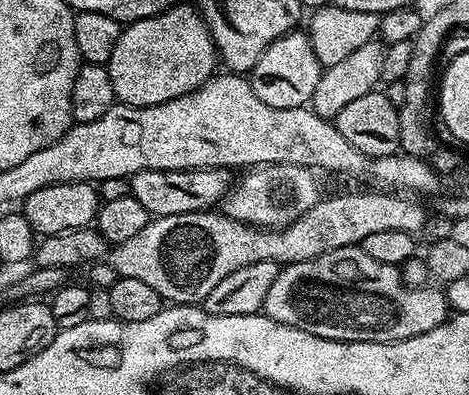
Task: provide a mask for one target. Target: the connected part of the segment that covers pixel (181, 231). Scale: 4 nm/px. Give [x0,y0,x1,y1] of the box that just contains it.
[109,191,427,305]

